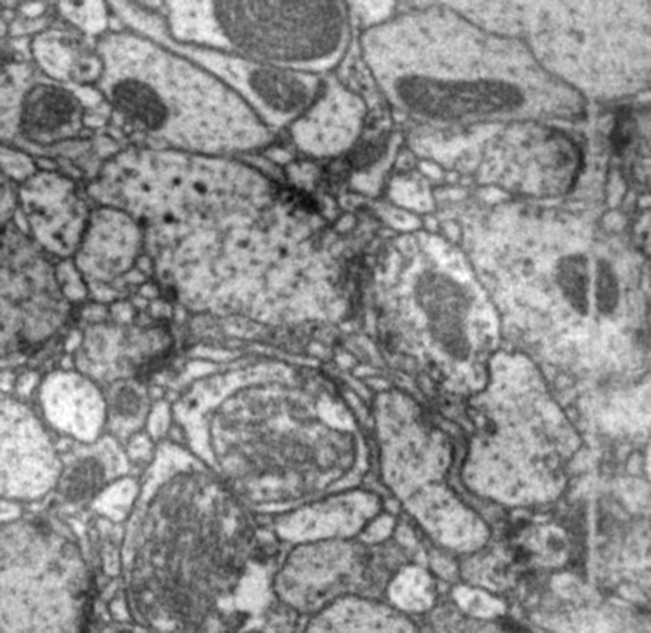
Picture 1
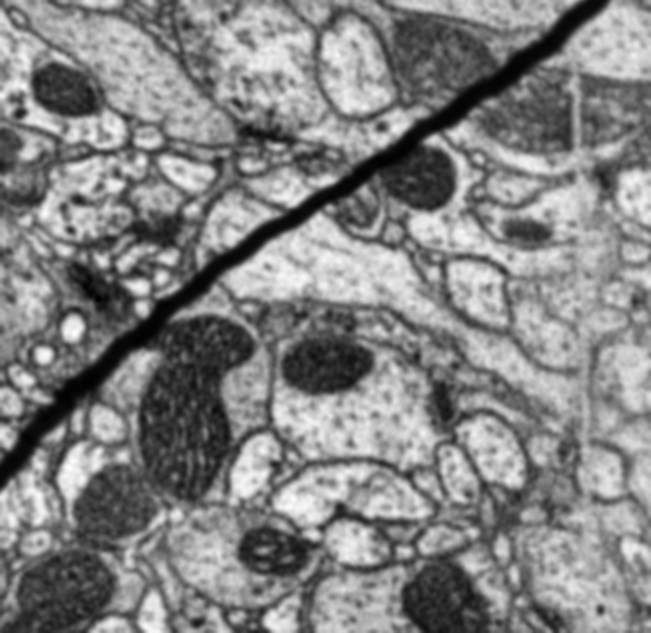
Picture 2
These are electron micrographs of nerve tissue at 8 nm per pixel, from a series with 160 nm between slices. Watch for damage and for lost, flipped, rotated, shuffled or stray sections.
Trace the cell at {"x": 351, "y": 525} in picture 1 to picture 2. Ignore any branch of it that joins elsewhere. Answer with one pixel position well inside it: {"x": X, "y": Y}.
{"x": 373, "y": 493}

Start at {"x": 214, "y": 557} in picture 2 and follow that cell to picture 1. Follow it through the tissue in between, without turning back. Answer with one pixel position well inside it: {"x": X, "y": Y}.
{"x": 313, "y": 574}

